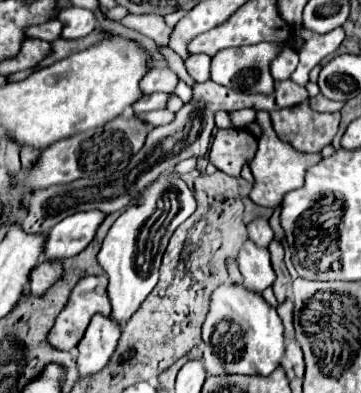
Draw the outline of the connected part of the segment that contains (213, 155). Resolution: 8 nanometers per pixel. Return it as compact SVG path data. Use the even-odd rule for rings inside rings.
M219 130L209 148L209 162L225 174L239 178L243 164L249 162L255 154L255 144L257 138L247 130Z

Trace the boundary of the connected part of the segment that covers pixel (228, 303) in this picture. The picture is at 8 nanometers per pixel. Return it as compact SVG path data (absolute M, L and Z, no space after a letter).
M225 284L211 296L211 310L203 324L203 366L207 376L241 374L269 376L283 362L283 322L261 296L247 292L241 284Z

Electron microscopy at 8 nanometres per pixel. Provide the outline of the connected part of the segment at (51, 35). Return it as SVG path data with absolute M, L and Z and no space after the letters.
M49 18L47 22L43 24L37 24L37 26L29 26L23 30L23 34L27 38L39 38L39 40L57 40L59 38L59 32L61 32L61 24L57 18Z

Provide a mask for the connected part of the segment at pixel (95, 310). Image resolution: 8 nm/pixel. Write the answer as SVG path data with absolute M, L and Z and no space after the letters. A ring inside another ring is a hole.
M85 276L71 292L67 308L55 320L49 344L57 350L73 350L83 338L95 314L109 316L107 276Z

